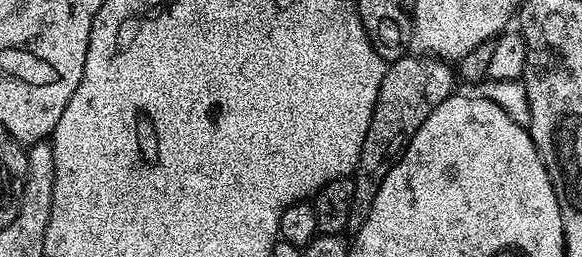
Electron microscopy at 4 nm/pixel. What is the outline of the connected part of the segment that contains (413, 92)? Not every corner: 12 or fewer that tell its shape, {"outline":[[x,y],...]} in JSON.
{"outline":[[447,61],[387,67],[352,173],[358,232],[390,163],[455,95]]}

